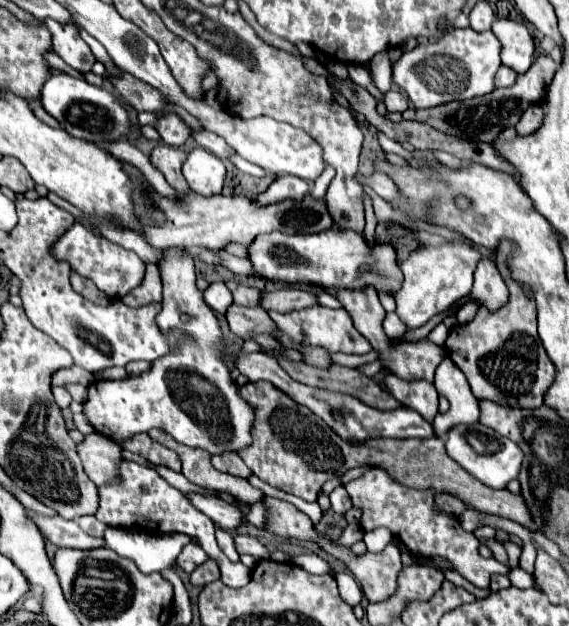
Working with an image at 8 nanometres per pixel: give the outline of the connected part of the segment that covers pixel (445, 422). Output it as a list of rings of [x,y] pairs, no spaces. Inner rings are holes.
[[[445,357],[441,361],[441,365],[437,367],[435,387],[437,387],[439,395],[447,397],[447,401],[451,403],[449,411],[435,417],[435,429],[439,429],[439,433],[437,433],[439,437],[443,437],[449,431],[449,427],[455,427],[457,423],[475,423],[477,421],[479,399],[475,399],[471,395],[467,379],[463,377],[463,373],[459,373],[459,369],[451,363],[449,357]]]

